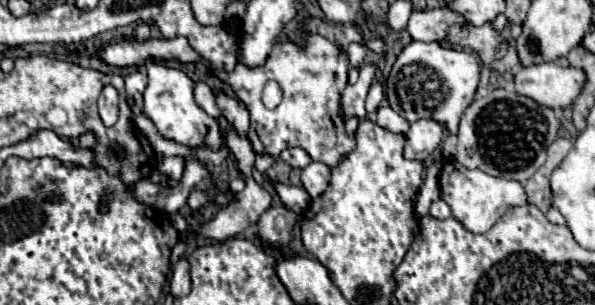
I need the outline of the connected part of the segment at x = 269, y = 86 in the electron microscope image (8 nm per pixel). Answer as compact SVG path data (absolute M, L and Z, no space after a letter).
M269 81L264 87L262 100L266 107L275 108L277 102L281 102L283 97L282 90L278 83Z

